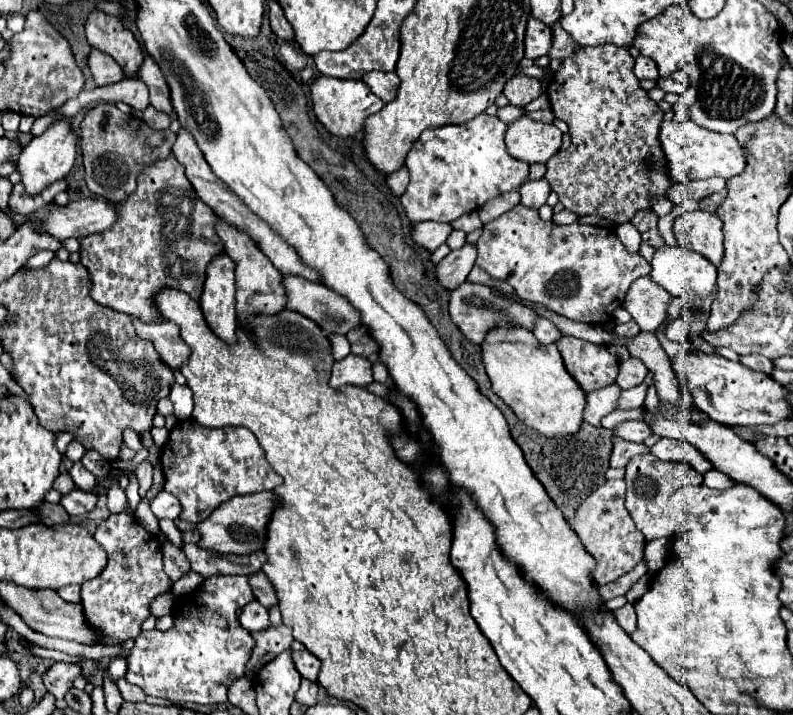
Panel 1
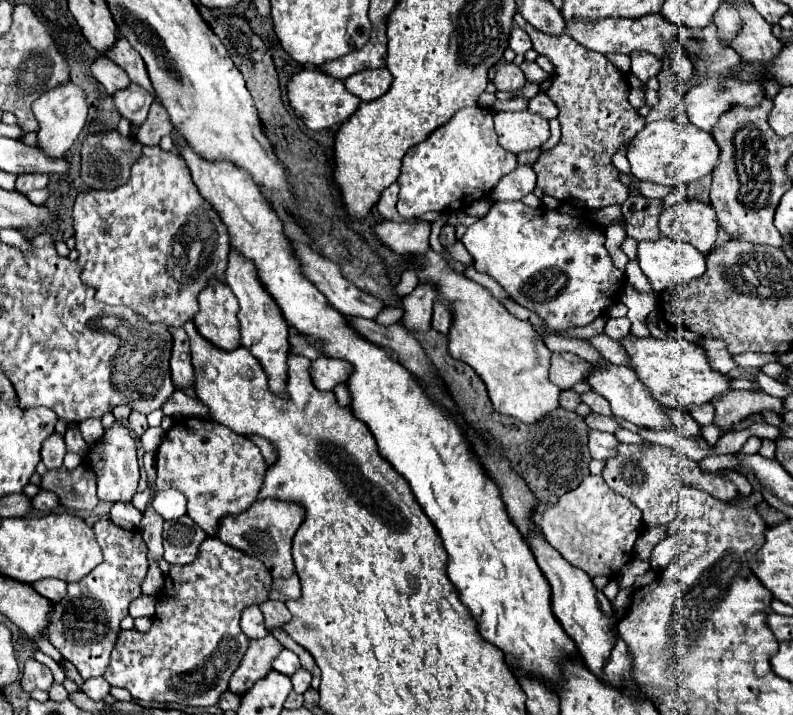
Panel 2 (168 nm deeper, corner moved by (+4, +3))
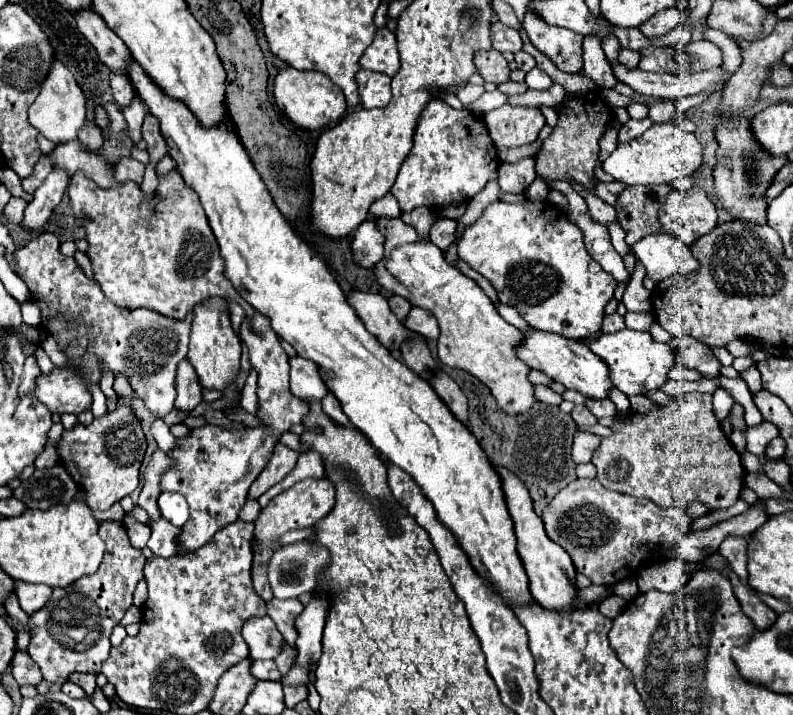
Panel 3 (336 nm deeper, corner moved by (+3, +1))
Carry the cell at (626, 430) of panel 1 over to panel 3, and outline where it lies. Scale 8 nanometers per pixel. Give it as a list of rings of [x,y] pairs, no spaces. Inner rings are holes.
[[[575,406],[575,410],[571,412],[571,418],[575,420],[577,426],[593,426],[593,424],[597,424],[597,418],[585,406]]]

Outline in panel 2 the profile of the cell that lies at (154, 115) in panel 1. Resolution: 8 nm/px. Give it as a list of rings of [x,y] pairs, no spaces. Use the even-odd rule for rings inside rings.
[[[156,100],[150,106],[146,122],[136,130],[136,140],[140,140],[142,144],[148,144],[148,146],[156,146],[160,142],[160,138],[170,132],[172,132],[172,122],[168,120],[168,112],[164,112],[162,104]]]

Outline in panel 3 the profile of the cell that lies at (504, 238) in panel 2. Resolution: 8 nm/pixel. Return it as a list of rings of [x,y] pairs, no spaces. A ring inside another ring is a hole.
[[[495,200],[485,208],[483,216],[475,224],[465,228],[457,244],[457,252],[459,258],[483,274],[497,292],[507,288],[507,306],[513,306],[533,328],[555,332],[565,338],[583,340],[597,332],[603,322],[603,310],[613,298],[613,290],[617,286],[617,280],[587,254],[579,226],[569,222],[567,214],[551,202],[527,200],[523,204],[507,204],[503,200]]]

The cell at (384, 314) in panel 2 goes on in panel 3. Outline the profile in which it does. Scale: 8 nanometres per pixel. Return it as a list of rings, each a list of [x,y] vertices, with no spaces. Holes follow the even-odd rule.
[[[397,295],[391,296],[389,300],[391,300],[389,301],[391,311],[395,314],[398,320],[403,321],[412,307],[410,302],[405,301],[407,299]]]

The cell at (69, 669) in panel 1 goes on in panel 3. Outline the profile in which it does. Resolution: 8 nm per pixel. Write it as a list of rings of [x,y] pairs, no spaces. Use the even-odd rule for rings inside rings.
[[[17,650],[11,664],[13,664],[13,676],[19,686],[37,686],[43,680],[41,672],[37,670],[37,664],[29,658],[27,652]]]

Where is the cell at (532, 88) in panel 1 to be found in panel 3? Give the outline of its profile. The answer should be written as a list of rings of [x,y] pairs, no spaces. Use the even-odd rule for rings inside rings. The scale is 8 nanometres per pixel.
[[[487,50],[487,52],[477,52],[475,54],[475,66],[477,66],[477,72],[487,80],[487,82],[493,82],[493,84],[503,84],[503,82],[509,82],[509,64],[507,60],[503,58],[501,52],[497,50]]]

